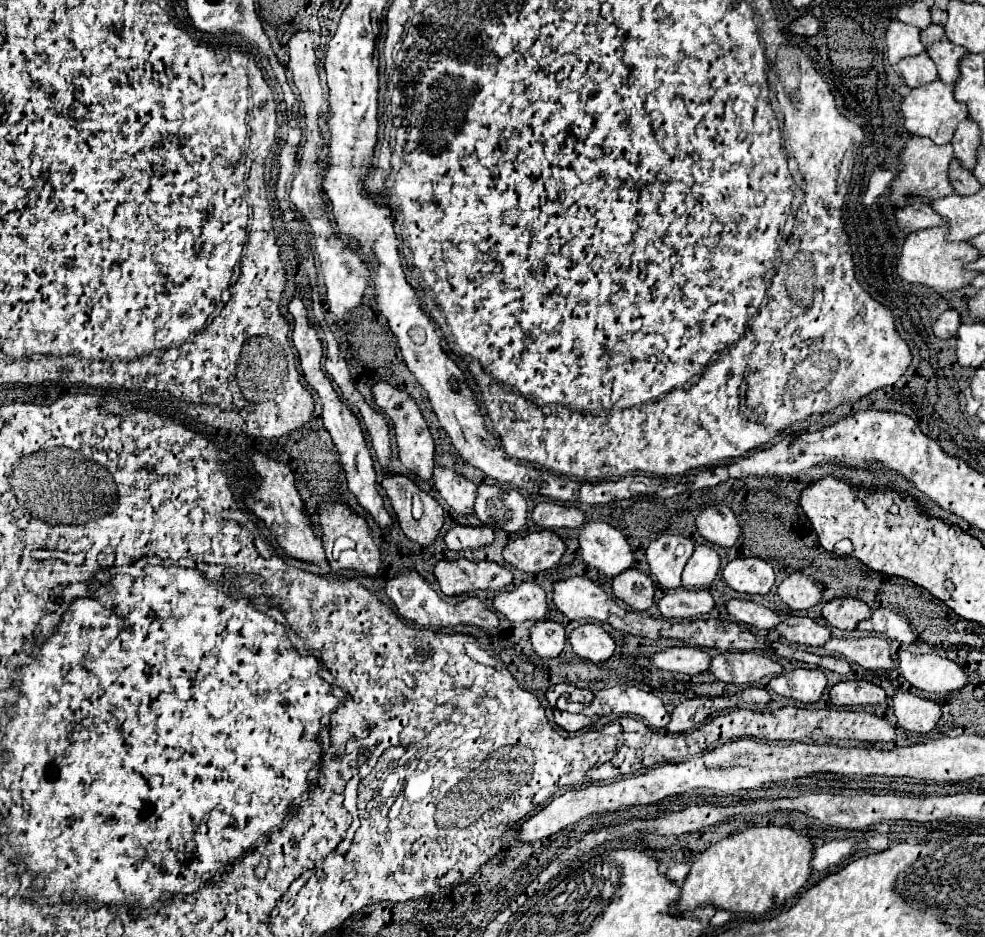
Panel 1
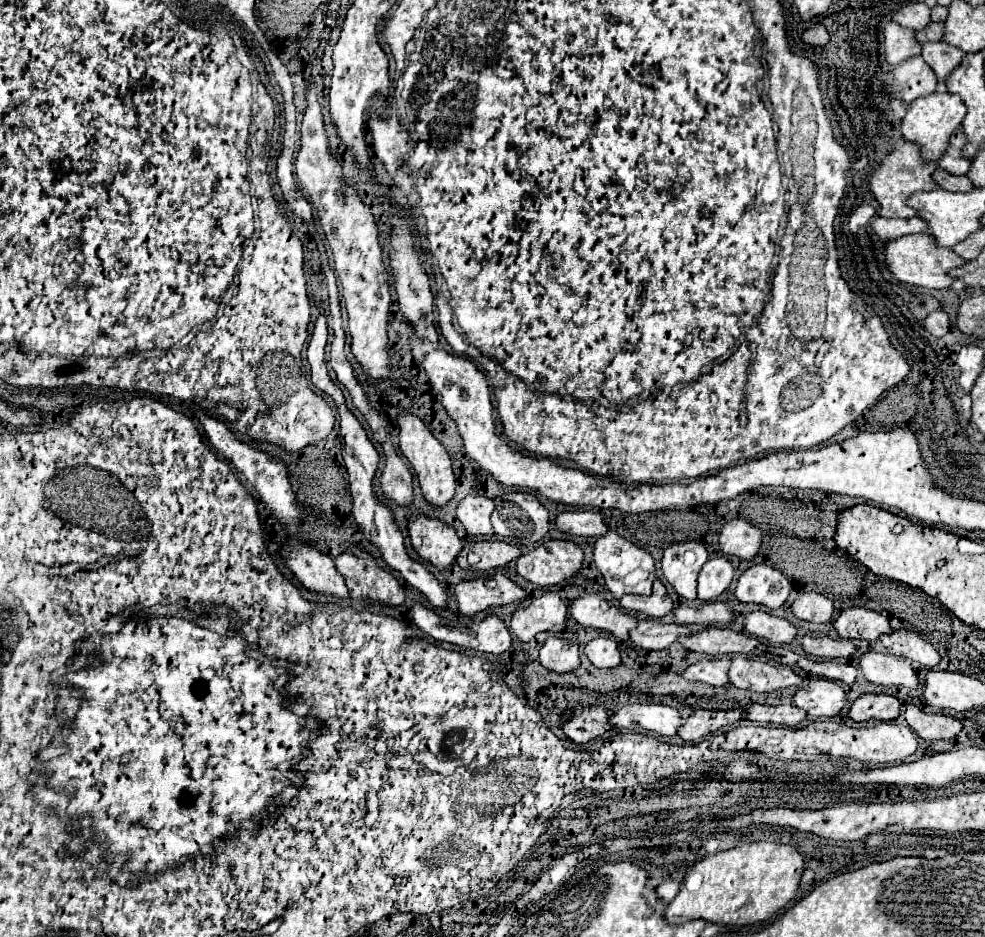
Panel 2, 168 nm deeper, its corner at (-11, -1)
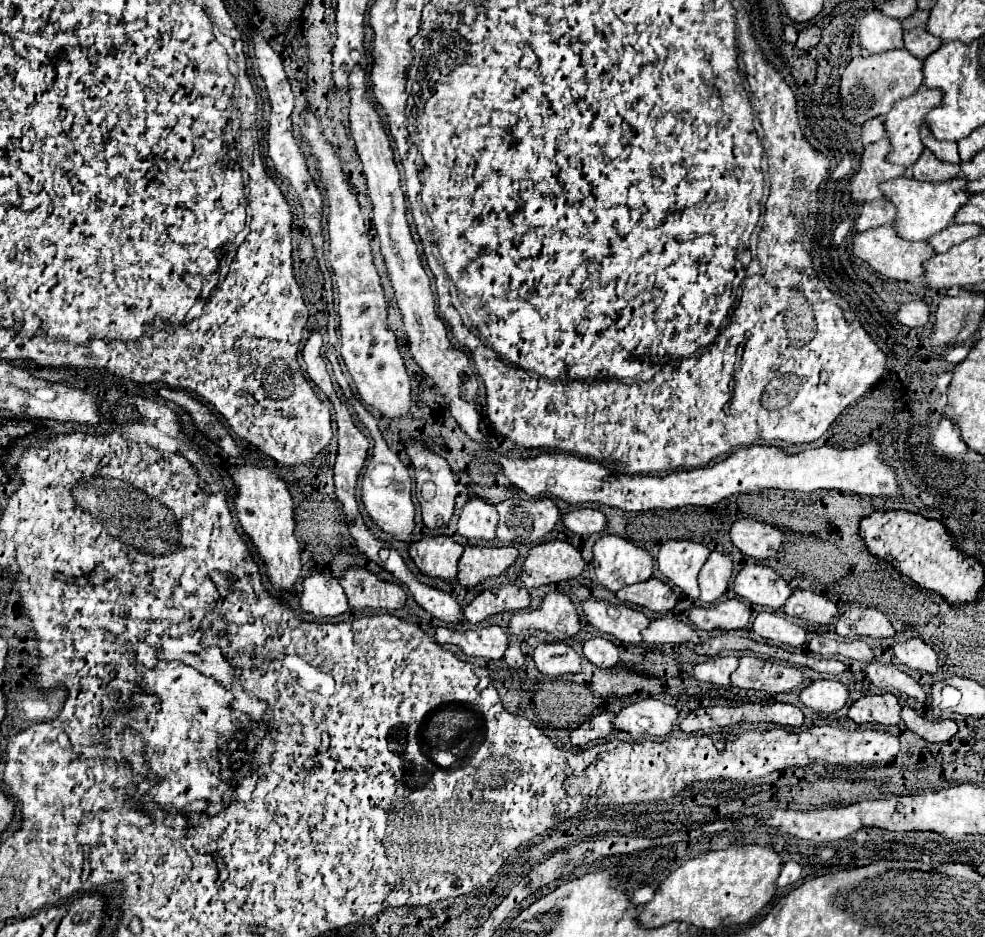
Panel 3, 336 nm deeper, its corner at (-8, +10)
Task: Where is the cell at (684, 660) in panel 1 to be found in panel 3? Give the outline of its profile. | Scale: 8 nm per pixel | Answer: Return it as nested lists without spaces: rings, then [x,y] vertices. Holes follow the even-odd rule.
[[[720,656],[704,664],[694,666],[694,678],[700,682],[710,682],[716,686],[730,686],[730,674],[736,670],[736,656]]]

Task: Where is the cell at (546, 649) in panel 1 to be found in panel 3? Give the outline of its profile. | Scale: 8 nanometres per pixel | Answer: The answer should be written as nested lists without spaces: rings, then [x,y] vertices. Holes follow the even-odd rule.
[[[564,642],[540,644],[534,650],[534,662],[536,662],[538,672],[544,676],[576,674],[582,670],[582,658],[574,652],[572,646]]]

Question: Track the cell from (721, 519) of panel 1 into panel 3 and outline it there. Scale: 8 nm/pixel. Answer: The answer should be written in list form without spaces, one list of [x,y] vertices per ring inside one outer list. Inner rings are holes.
[[[738,520],[732,524],[730,530],[732,544],[746,556],[754,560],[768,560],[774,558],[784,542],[782,530],[776,526],[758,522],[758,520]]]

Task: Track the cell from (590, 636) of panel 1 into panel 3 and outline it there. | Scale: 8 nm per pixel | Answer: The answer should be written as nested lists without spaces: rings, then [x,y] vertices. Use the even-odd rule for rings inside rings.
[[[590,638],[582,652],[598,668],[614,668],[618,664],[618,648],[610,640]]]

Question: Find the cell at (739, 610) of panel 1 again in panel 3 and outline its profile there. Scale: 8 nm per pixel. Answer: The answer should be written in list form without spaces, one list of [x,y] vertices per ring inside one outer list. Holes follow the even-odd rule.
[[[760,612],[754,620],[752,628],[758,636],[772,640],[776,646],[790,646],[790,648],[802,648],[806,644],[806,630],[782,616],[776,616],[772,612]]]

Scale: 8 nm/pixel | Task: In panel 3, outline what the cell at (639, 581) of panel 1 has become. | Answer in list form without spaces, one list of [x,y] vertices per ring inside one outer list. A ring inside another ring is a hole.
[[[650,578],[648,582],[640,582],[640,584],[632,584],[628,588],[622,588],[616,592],[616,596],[622,602],[638,604],[638,606],[648,608],[658,614],[670,612],[678,602],[676,594],[670,590],[670,586],[658,578]]]

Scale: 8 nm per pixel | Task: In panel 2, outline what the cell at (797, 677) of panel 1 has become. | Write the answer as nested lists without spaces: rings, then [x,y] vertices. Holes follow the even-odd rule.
[[[811,679],[793,695],[793,703],[811,717],[833,717],[847,703],[845,691],[831,679]]]

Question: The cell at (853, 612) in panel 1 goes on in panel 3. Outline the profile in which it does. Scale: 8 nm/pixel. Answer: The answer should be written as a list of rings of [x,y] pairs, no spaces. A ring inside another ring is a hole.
[[[856,608],[844,612],[834,628],[844,638],[854,638],[854,636],[892,638],[896,634],[890,620],[876,608]]]

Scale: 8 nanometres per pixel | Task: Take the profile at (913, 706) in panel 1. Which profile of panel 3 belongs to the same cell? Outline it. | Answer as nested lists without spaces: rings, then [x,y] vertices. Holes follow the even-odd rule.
[[[910,706],[902,708],[902,720],[908,730],[918,734],[926,742],[948,742],[958,730],[954,720],[928,720]]]

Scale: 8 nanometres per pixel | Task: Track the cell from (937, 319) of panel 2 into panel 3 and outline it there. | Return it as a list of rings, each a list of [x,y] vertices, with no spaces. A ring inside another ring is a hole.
[[[914,300],[914,302],[902,304],[902,306],[896,310],[896,320],[898,320],[902,326],[908,326],[908,328],[924,326],[924,324],[928,322],[928,316],[930,316],[930,308],[928,308],[922,300]]]

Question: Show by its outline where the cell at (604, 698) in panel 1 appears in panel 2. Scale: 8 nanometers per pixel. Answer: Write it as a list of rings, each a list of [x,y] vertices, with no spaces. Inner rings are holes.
[[[627,703],[613,711],[609,721],[617,729],[631,729],[633,725],[663,735],[673,737],[681,725],[681,715],[677,709],[659,703]]]

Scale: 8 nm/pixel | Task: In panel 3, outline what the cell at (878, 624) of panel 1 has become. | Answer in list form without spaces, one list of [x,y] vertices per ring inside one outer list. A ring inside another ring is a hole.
[[[912,638],[906,642],[894,642],[894,656],[910,670],[920,670],[920,674],[934,676],[938,670],[936,652],[924,644],[920,638]]]

